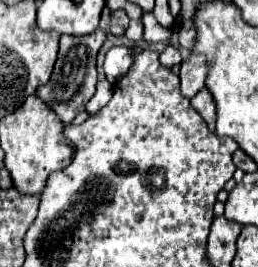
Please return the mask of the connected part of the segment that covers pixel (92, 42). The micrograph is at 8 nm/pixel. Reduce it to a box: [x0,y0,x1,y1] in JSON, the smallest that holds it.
[37,29,105,125]

